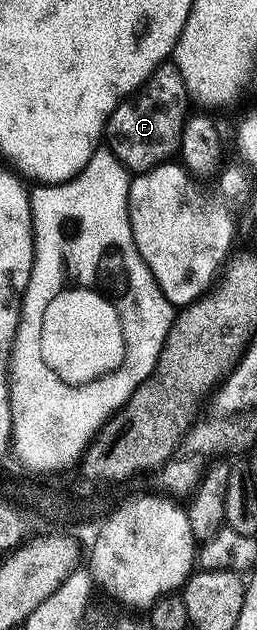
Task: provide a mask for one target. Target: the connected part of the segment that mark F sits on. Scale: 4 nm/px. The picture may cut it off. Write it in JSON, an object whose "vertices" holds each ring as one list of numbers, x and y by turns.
{"vertices":[[163,61,144,78,141,86,130,97,122,100,105,119,105,147,123,162,128,172,151,171,158,163,166,163,178,152,181,129,189,114,189,96,181,81,181,73,174,62]]}

